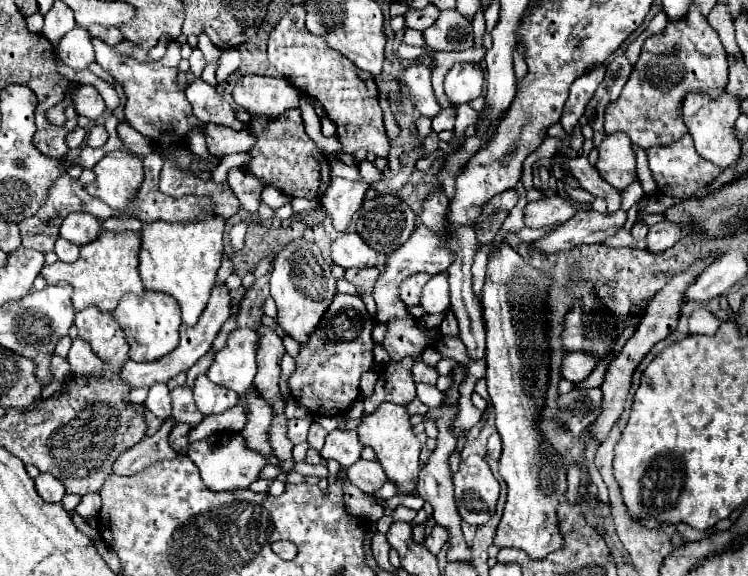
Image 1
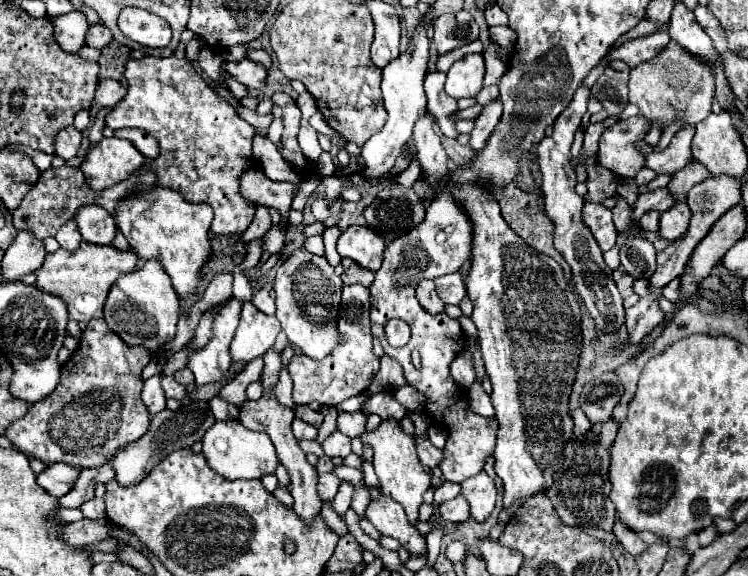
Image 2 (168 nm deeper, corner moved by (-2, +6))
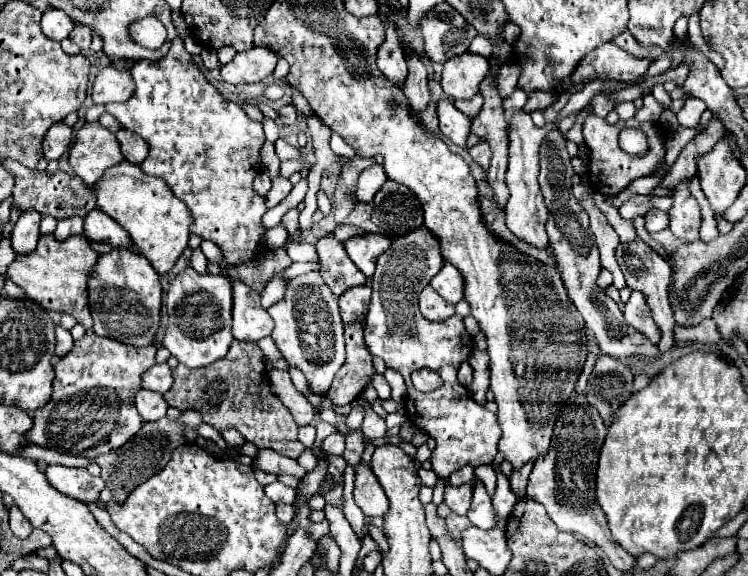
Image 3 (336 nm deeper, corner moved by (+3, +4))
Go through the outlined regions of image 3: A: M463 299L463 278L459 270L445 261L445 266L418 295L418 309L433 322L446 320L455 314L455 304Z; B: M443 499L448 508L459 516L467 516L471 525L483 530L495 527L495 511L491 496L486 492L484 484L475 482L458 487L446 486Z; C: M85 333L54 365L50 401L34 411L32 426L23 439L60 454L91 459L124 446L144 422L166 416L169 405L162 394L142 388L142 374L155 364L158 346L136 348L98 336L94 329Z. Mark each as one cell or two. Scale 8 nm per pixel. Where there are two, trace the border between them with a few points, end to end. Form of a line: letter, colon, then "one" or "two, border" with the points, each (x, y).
A: two, border (428, 285), (450, 304), (454, 305)
B: two, border (473, 483), (470, 505), (466, 512), (467, 515)
C: two, border (142, 388), (134, 395), (133, 404), (144, 421)

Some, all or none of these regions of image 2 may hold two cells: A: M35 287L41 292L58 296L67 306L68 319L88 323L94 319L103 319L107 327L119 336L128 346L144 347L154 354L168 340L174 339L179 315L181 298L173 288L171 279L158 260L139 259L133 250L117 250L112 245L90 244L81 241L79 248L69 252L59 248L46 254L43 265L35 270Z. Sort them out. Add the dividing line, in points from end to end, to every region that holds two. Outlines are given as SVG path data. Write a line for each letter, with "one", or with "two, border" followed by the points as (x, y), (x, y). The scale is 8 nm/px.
A: two, border (139, 259), (131, 271), (123, 273), (110, 286), (102, 307), (103, 318)

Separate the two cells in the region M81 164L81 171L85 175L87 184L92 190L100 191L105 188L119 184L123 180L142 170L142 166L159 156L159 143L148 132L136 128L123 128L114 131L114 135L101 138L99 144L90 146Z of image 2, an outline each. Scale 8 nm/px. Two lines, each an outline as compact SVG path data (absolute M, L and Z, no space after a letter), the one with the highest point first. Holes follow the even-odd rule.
M123 128L115 130L114 135L115 137L129 140L147 161L155 159L160 154L159 143L156 143L156 139L148 135L148 132L144 132L144 130Z
M115 135L101 138L99 144L88 149L80 169L87 184L95 191L127 180L147 164L147 159L129 140Z

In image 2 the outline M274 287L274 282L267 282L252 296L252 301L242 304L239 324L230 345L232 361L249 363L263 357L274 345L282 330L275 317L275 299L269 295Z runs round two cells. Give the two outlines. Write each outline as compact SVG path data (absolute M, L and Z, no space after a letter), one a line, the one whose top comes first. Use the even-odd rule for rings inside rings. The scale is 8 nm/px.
M267 282L265 285L262 286L262 290L253 295L251 299L251 303L254 304L254 306L256 306L258 310L261 310L261 312L267 314L267 316L274 316L275 312L277 312L277 305L275 305L274 301L275 299L269 295L269 291L274 289L274 287L274 282Z
M251 301L245 302L242 304L239 324L230 345L232 361L249 363L254 358L263 357L264 353L267 353L274 345L281 330L280 322L275 315L267 316L267 314L258 310Z

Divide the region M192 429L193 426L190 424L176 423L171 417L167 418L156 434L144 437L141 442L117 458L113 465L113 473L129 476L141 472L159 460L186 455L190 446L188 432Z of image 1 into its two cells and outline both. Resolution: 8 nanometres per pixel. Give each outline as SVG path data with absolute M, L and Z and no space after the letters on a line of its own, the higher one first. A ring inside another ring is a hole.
M171 417L167 418L156 434L144 437L133 448L123 452L113 465L113 473L129 476L141 472L159 460L178 457L178 453L169 446L170 431L175 424Z
M176 423L170 431L169 446L175 450L178 455L186 455L186 450L190 446L188 441L188 432L192 431L190 424Z

